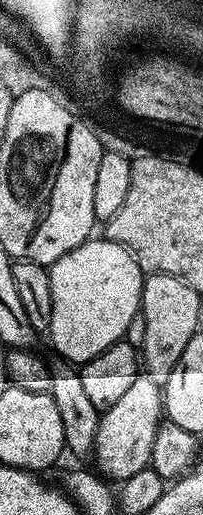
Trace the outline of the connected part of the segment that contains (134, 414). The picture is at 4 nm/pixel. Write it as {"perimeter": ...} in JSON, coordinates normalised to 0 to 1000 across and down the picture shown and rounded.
{"perimeter":[[[680,726],[675,736],[645,740],[645,755],[626,755],[626,763],[606,763],[606,771],[586,771],[586,779],[567,779],[567,786],[512,792],[488,817],[468,885],[478,883],[502,911],[522,917],[498,915],[542,932],[611,934],[665,926],[665,918],[729,907],[754,850],[798,819],[798,746],[768,744],[739,728]]]}

